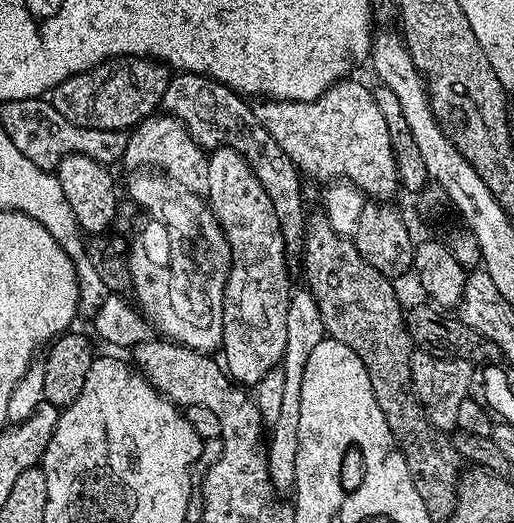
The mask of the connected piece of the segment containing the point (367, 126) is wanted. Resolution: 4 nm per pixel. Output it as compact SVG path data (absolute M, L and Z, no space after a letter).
M348 77L345 79L339 80L338 83L333 84L329 90L324 93L321 97L317 97L313 101L306 103L305 101L285 101L284 99L268 99L266 101L259 101L254 104L253 110L257 121L261 121L263 128L269 133L269 137L273 137L273 141L277 141L277 145L281 145L283 152L289 156L295 162L295 166L299 168L300 172L312 175L315 179L327 179L326 181L346 181L348 184L356 187L363 193L364 196L374 197L379 201L387 201L392 198L391 194L395 190L400 190L400 174L399 174L399 165L397 162L397 152L395 153L393 146L393 140L390 135L389 125L385 121L385 117L381 117L381 109L377 105L375 100L375 92L369 86L366 87L363 83L358 83L355 80L355 77Z

